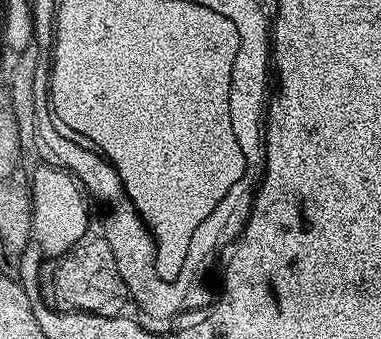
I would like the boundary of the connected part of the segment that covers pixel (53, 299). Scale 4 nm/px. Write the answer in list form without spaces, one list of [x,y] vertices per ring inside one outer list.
[[[85,236],[74,244],[66,253],[51,259],[40,267],[40,297],[51,309],[59,312],[79,312],[96,314],[100,318],[119,318],[125,313],[124,305],[129,305],[128,289],[122,280],[122,272],[118,272],[118,264],[114,260],[114,252],[99,237]]]

